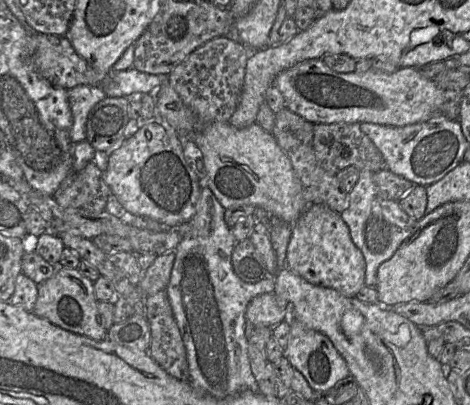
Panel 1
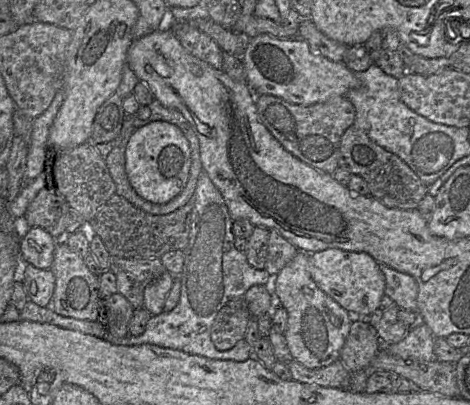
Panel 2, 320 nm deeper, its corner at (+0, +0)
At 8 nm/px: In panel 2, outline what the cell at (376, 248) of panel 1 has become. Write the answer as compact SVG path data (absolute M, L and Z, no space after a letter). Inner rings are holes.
M381 265L385 276L385 294L392 298L401 309L418 311L418 284L409 274Z

